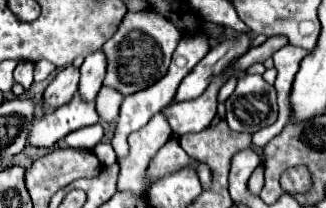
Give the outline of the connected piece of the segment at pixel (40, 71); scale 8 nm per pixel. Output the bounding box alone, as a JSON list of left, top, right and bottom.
[35,61,55,83]

